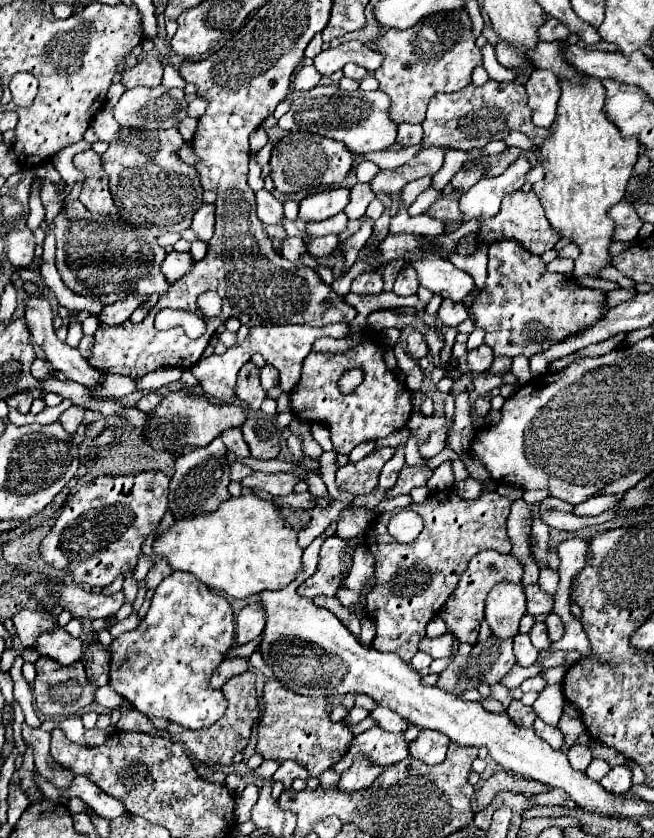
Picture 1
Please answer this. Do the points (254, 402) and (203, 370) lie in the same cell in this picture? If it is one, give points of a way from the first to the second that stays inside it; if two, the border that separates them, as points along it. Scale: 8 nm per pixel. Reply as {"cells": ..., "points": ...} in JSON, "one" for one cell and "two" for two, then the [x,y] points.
{"cells":"two","points":[[235,396],[235,387],[237,384],[239,371],[242,369],[242,366],[244,366],[244,364],[247,364],[249,362]]}

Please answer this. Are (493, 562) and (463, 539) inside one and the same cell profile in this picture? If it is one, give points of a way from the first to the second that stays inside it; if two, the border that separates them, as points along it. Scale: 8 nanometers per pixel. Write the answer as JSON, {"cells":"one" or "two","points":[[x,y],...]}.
{"cells":"two","points":[[439,616],[448,598],[456,590],[456,586],[462,574],[466,571],[470,560],[476,554],[488,550],[505,555],[511,553]]}

